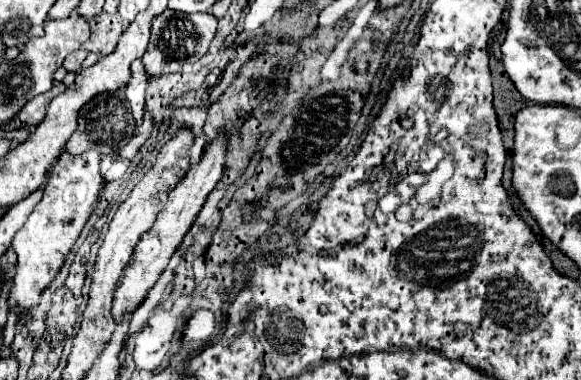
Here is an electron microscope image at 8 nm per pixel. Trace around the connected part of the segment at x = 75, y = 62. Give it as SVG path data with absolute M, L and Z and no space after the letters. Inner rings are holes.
M77 49L75 53L71 53L71 55L67 55L67 57L65 57L63 67L65 67L67 71L79 73L79 71L81 71L81 63L83 63L83 59L87 57L87 53L89 53L89 51L85 51L85 49Z

